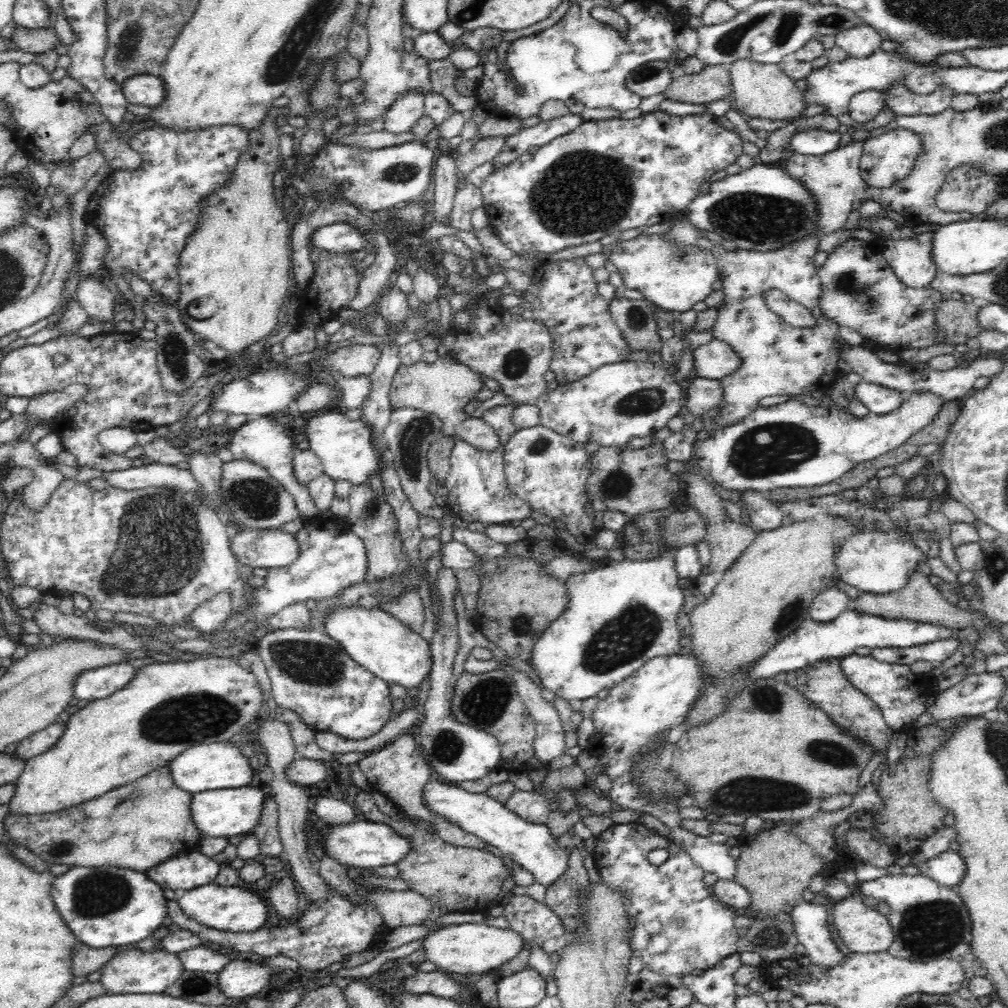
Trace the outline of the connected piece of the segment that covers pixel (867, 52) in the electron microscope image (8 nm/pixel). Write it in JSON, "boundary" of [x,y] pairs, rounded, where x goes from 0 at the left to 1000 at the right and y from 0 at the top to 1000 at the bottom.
{"boundary":[[[857,23],[845,26],[827,34],[829,46],[837,50],[842,57],[859,58],[868,54],[875,45],[875,35]]]}

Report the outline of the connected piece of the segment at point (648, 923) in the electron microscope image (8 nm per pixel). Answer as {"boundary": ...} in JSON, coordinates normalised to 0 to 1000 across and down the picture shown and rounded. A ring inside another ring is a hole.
{"boundary":[[[635,814],[608,817],[592,829],[587,848],[599,876],[607,882],[613,882],[621,890],[621,910],[625,912],[625,944],[627,948],[636,950],[645,962],[678,969],[686,962],[702,962],[732,942],[734,930],[728,919],[728,910],[732,904],[709,892],[696,874],[699,865],[667,832],[654,829]],[[651,841],[659,841],[664,847],[662,853],[654,859],[642,852],[643,845]]]}

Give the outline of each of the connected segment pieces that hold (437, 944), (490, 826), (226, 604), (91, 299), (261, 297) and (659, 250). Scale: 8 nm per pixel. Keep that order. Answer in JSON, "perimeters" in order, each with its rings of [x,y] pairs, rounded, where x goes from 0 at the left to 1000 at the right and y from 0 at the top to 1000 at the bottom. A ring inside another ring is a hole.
{"perimeters":[[[[480,915],[438,918],[418,933],[422,952],[433,956],[433,963],[450,965],[452,968],[494,963],[498,956],[516,944],[520,935],[519,929],[508,922],[495,922]]],[[[426,774],[421,779],[420,793],[423,801],[431,808],[439,810],[444,815],[494,841],[503,853],[527,865],[534,877],[544,881],[552,877],[563,864],[564,842],[560,842],[553,836],[554,831],[548,829],[546,822],[538,816],[528,816],[510,808],[494,793],[486,792],[482,787],[467,787],[454,779],[435,774]]],[[[230,585],[216,589],[213,593],[197,600],[189,607],[188,622],[196,625],[200,632],[221,621],[221,617],[230,607]]],[[[81,273],[76,282],[75,296],[87,313],[111,319],[115,296],[105,283],[101,283],[89,273]]],[[[275,108],[268,109],[264,121],[256,125],[256,129],[248,129],[247,147],[242,150],[234,160],[228,174],[228,181],[224,181],[218,188],[208,190],[199,204],[199,222],[191,228],[181,247],[177,267],[179,277],[179,294],[177,303],[182,312],[181,316],[186,325],[192,329],[196,335],[210,337],[218,345],[226,349],[242,349],[244,343],[260,337],[274,325],[276,310],[282,302],[290,282],[289,273],[289,246],[288,246],[288,220],[282,216],[281,202],[272,195],[272,173],[277,168],[276,154],[278,153],[278,136],[276,125],[272,121],[276,115]],[[212,296],[216,303],[214,311],[204,316],[192,316],[187,313],[186,306],[196,297]]],[[[636,232],[625,238],[620,238],[609,243],[603,255],[608,260],[618,276],[618,282],[623,290],[633,288],[638,296],[645,299],[649,307],[655,307],[660,311],[668,309],[678,311],[687,307],[691,300],[696,300],[707,289],[706,281],[713,276],[711,256],[707,249],[694,244],[674,244],[661,232]]]]}

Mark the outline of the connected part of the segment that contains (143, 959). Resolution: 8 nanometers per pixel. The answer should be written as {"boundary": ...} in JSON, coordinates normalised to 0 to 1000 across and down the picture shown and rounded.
{"boundary":[[[127,939],[124,943],[119,941],[98,963],[98,975],[104,979],[107,986],[159,986],[163,985],[166,978],[183,962],[177,946],[163,942],[143,945],[137,939]]]}

